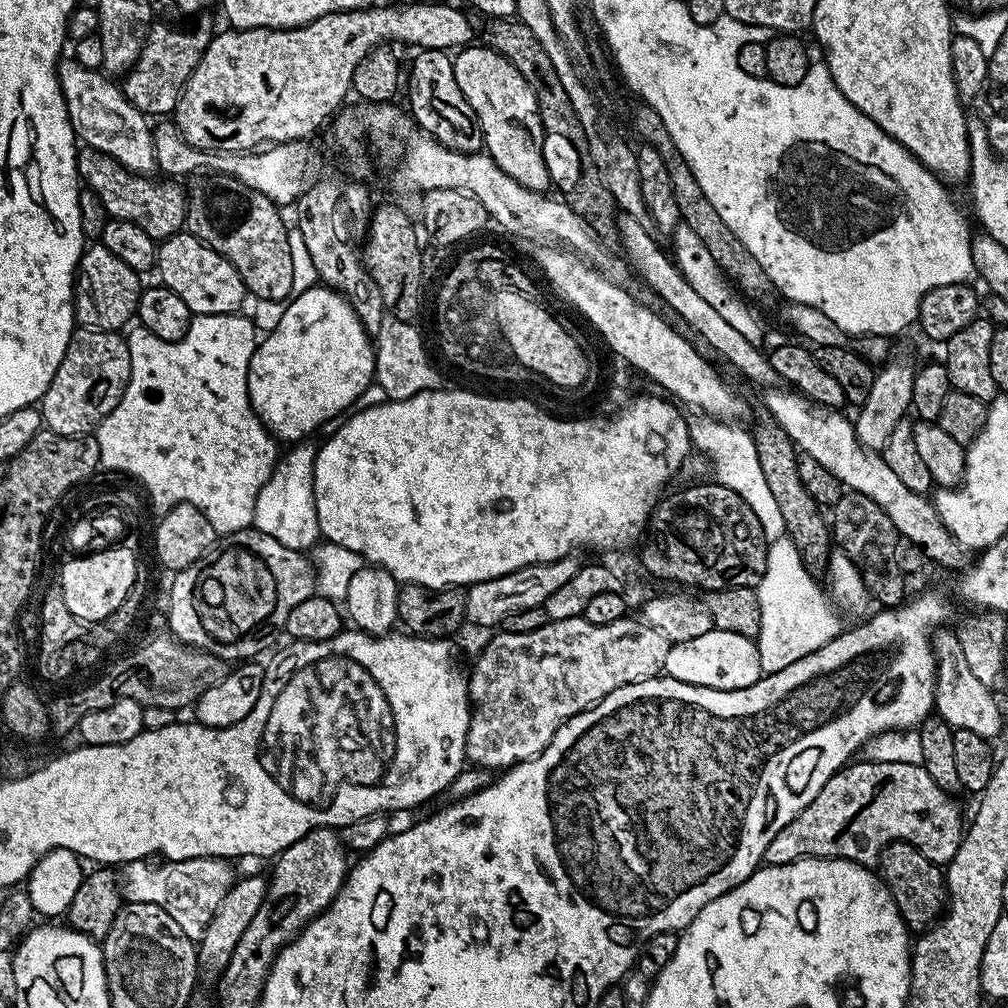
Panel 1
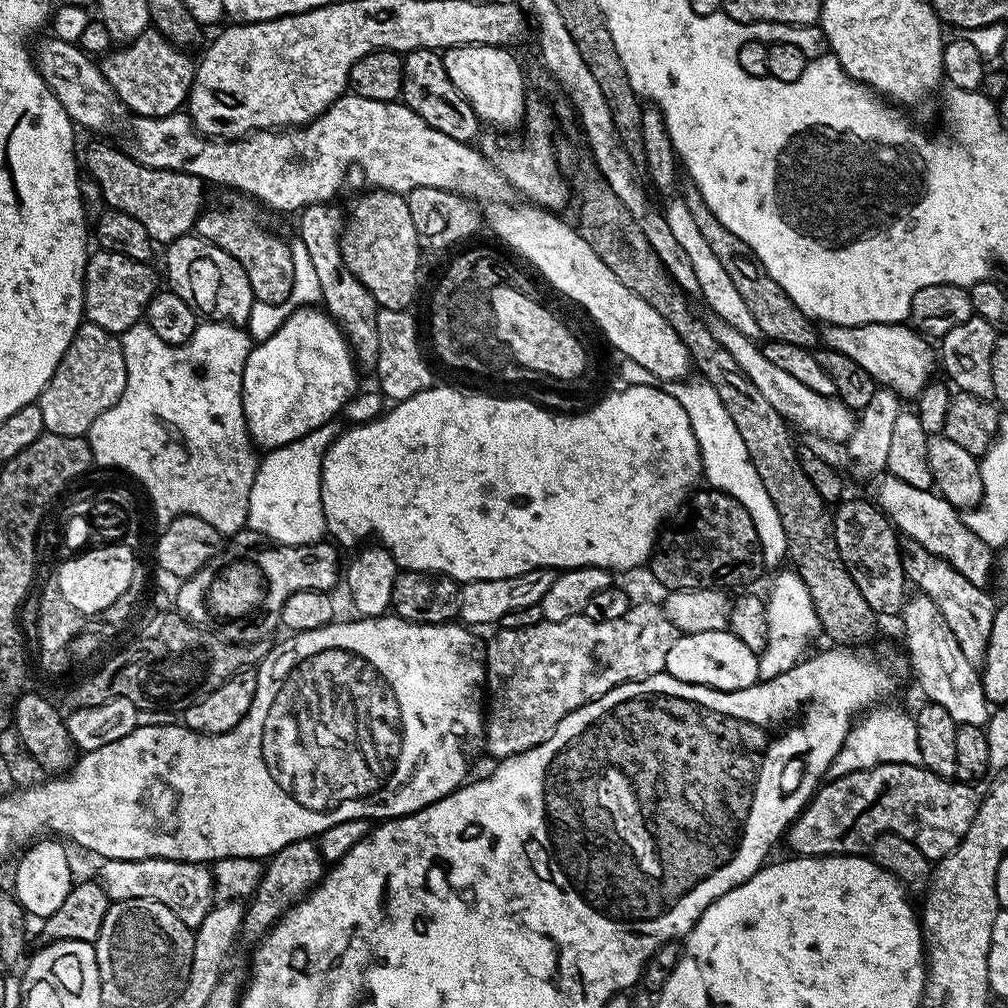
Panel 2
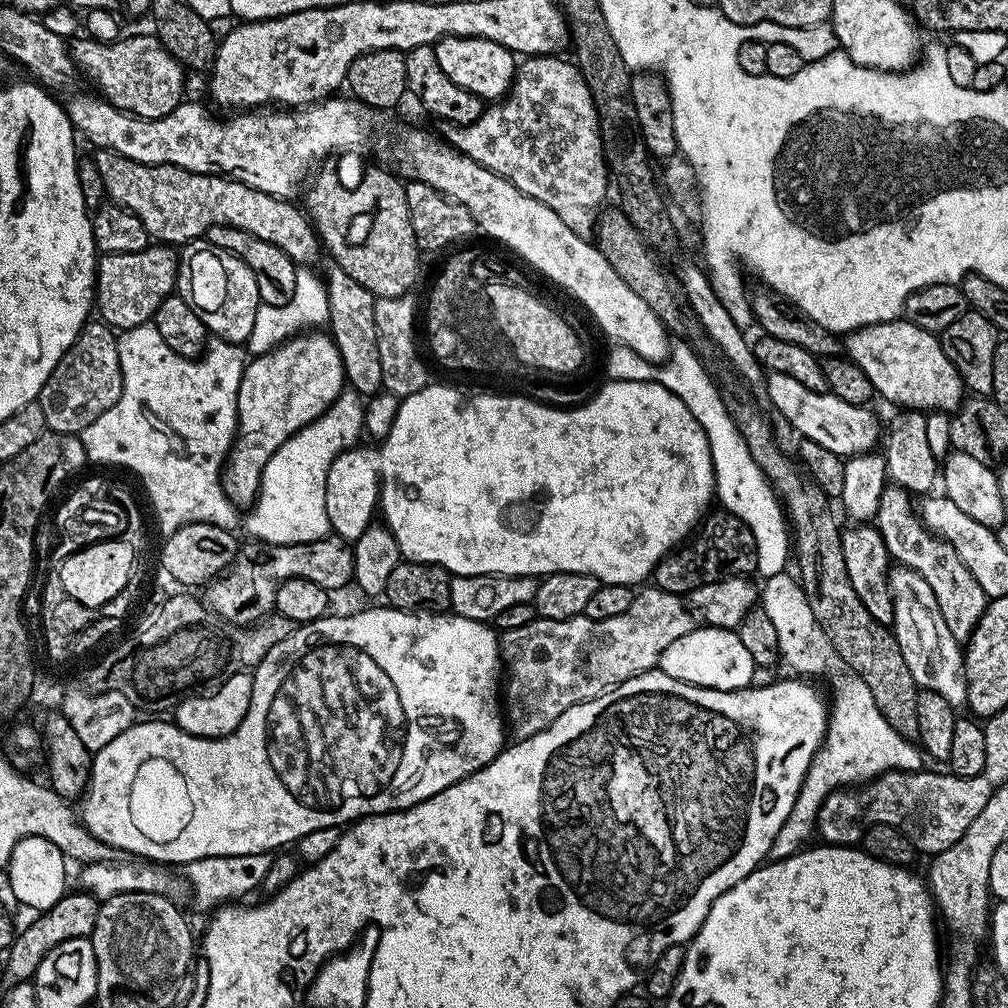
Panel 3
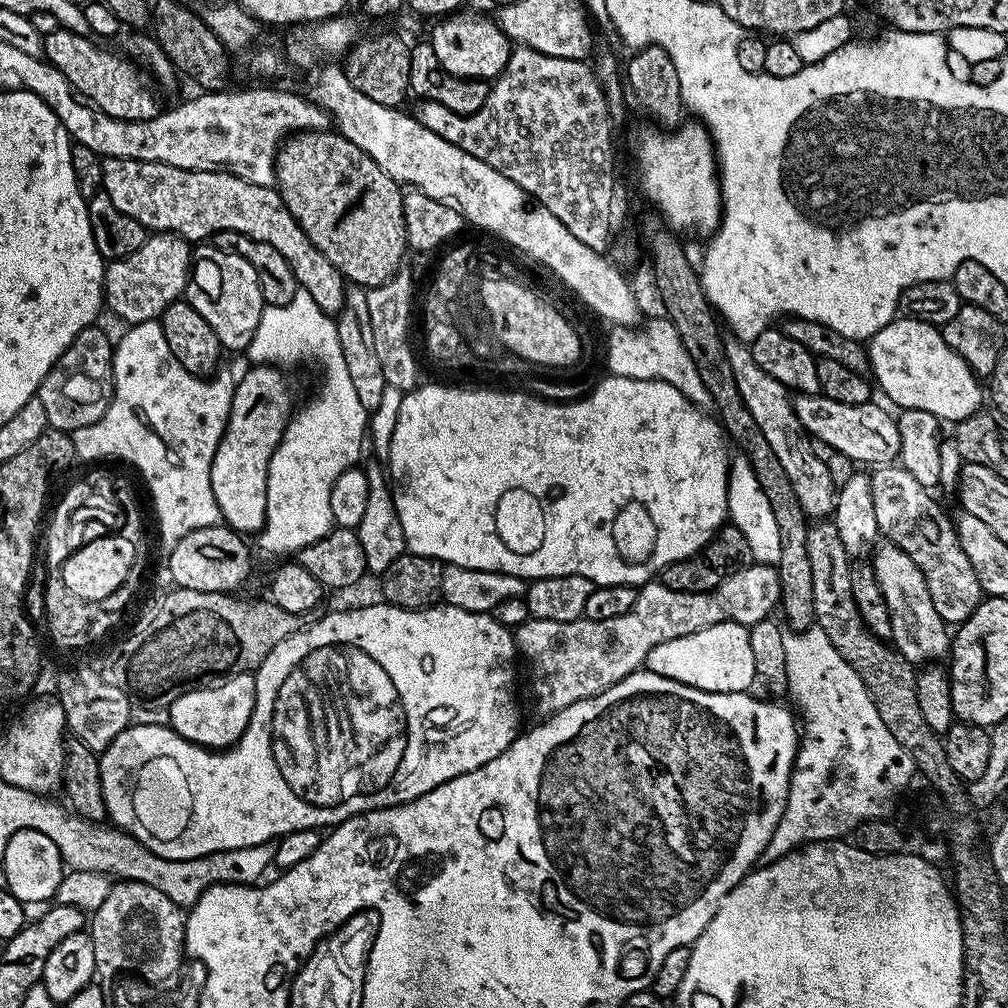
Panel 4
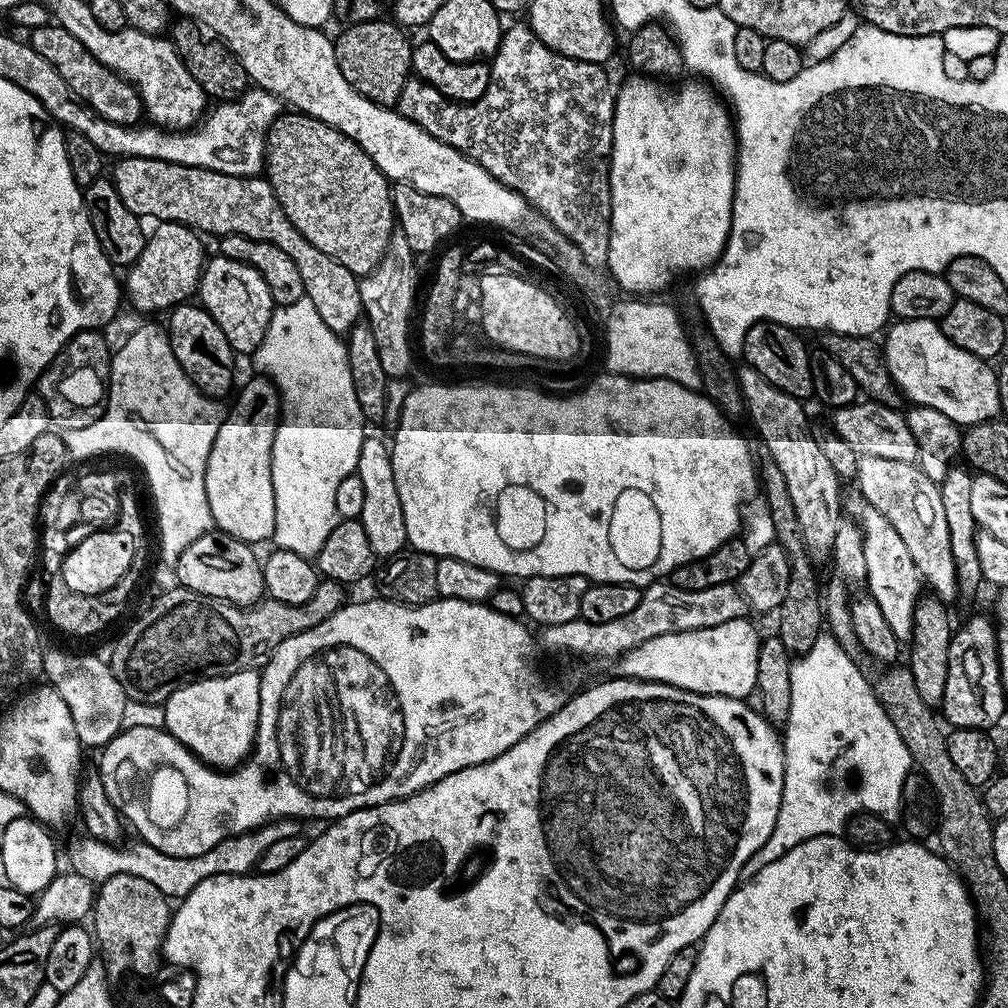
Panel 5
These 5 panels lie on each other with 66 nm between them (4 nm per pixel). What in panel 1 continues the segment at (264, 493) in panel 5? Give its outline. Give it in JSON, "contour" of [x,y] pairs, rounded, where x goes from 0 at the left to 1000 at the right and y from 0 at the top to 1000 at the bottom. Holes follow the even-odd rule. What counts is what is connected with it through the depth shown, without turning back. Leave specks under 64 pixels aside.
{"contour":[[[311,284],[295,290],[282,302],[276,323],[255,340],[248,355],[246,390],[250,405],[263,425],[275,438],[302,438],[309,429],[313,429],[324,417],[336,409],[344,410],[355,394],[371,379],[373,347],[370,334],[359,323],[355,312],[343,295],[324,284]]]}

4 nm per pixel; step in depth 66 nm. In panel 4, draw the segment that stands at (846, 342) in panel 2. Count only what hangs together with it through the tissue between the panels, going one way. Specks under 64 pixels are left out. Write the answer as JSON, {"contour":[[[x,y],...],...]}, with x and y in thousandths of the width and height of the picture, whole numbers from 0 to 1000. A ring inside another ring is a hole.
{"contour":[[[890,315],[875,323],[875,327],[871,327],[871,331],[867,331],[865,336],[860,338],[859,344],[863,373],[868,384],[872,388],[874,385],[890,401],[890,406],[919,407],[934,419],[951,419],[962,415],[962,411],[973,408],[975,401],[972,400],[978,397],[977,386],[976,389],[972,386],[973,378],[962,367],[962,363],[958,363],[958,359],[954,359],[954,355],[950,355],[950,351],[946,351],[942,343],[938,343],[930,322]]]}

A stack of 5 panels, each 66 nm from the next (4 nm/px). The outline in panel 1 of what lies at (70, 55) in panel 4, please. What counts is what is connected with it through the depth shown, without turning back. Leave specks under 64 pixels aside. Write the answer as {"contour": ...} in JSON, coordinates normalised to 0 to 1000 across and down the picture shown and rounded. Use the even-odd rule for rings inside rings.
{"contour":[[[155,22],[146,31],[139,57],[121,79],[124,96],[147,117],[163,117],[174,112],[175,102],[192,73],[212,35],[212,28],[198,24],[195,28],[170,28],[167,22]]]}

